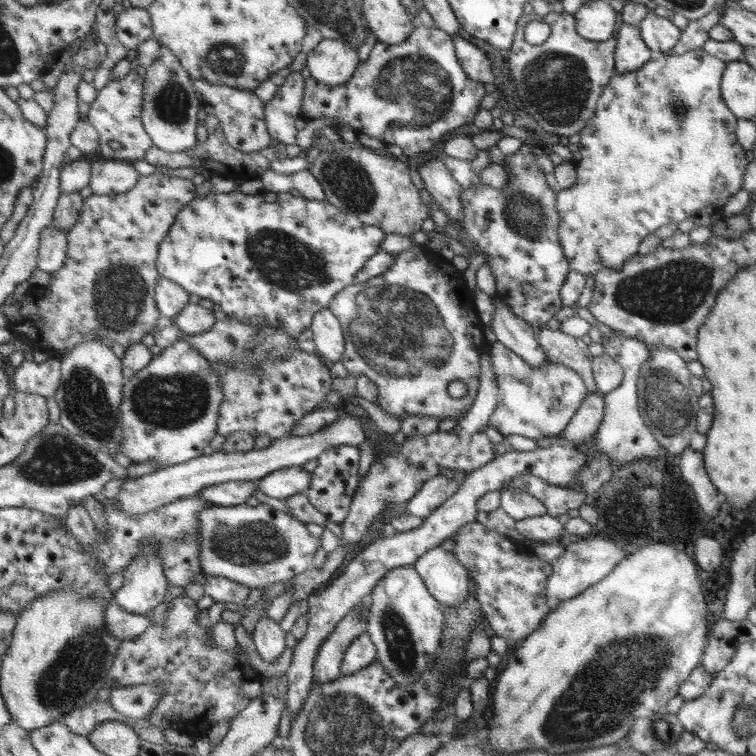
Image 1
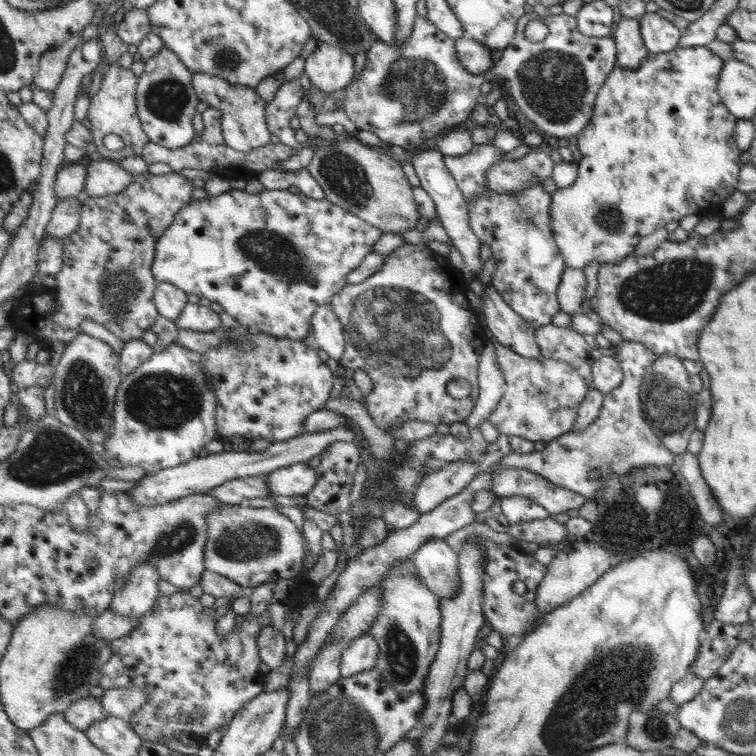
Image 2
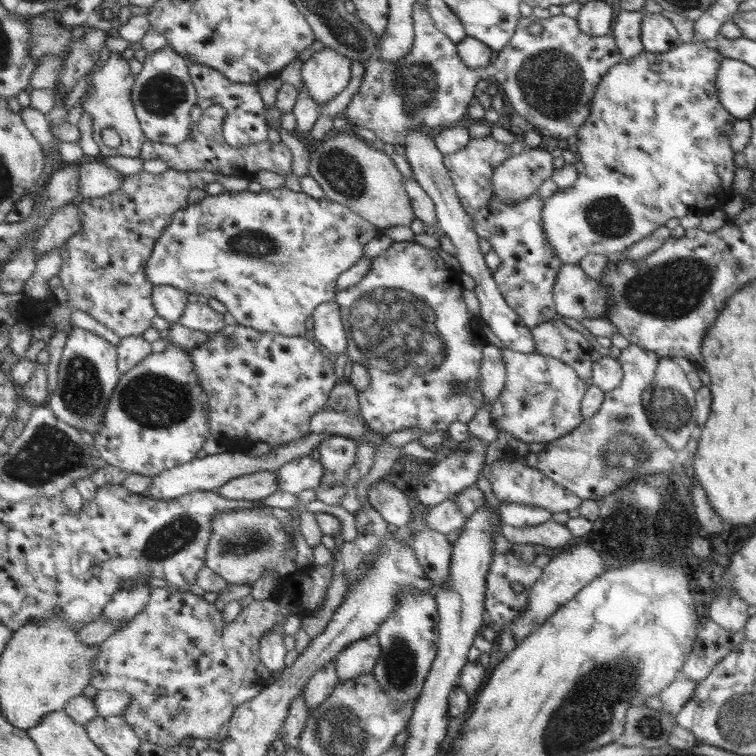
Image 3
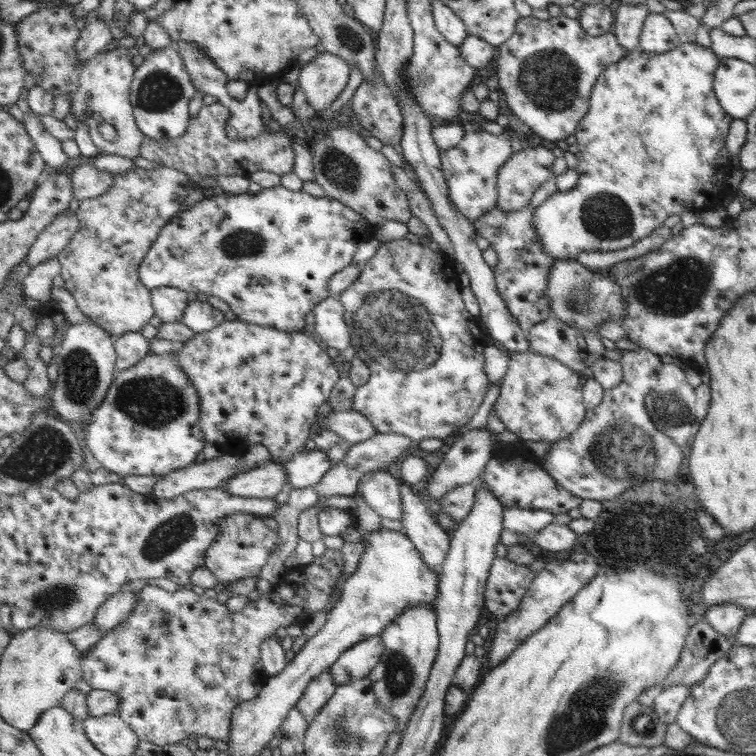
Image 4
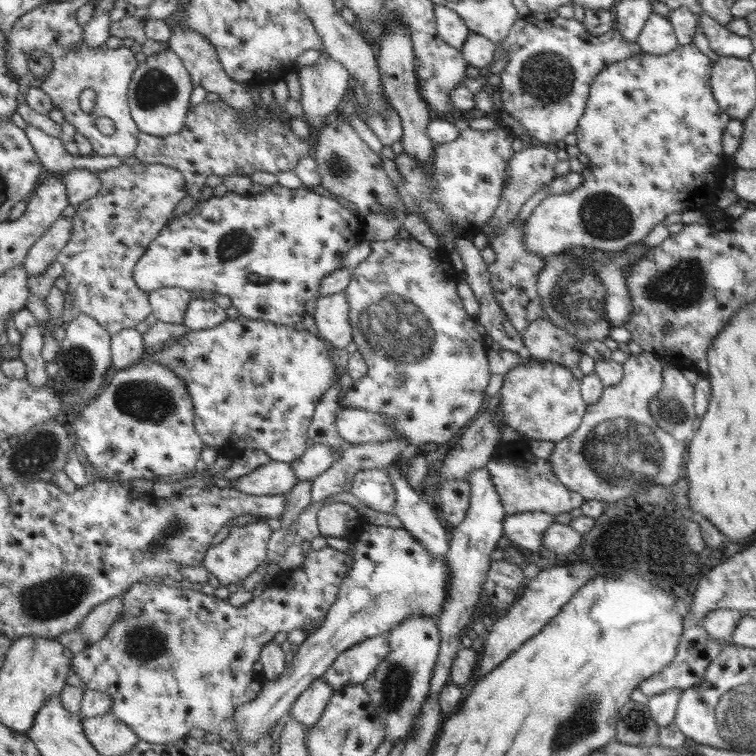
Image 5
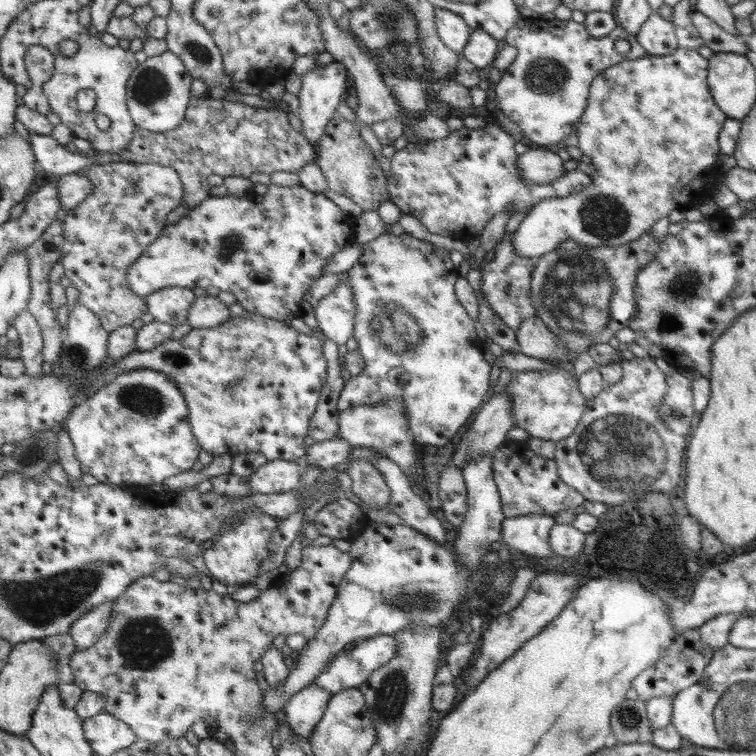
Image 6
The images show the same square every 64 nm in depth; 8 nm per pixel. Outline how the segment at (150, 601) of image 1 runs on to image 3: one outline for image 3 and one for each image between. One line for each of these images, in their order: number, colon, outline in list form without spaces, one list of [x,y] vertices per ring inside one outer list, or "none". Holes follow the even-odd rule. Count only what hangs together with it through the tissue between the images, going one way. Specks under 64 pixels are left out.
2: [[[137,566],[137,570],[127,576],[127,584],[123,588],[117,588],[109,610],[131,620],[143,618],[161,596],[159,580],[161,576],[153,566]]]
3: [[[137,580],[137,588],[135,590],[117,590],[117,594],[113,596],[113,600],[109,602],[109,606],[105,606],[103,618],[109,624],[123,624],[129,622],[133,618],[137,618],[137,614],[141,614],[145,610],[145,606],[151,600],[151,588],[145,584],[147,580]]]

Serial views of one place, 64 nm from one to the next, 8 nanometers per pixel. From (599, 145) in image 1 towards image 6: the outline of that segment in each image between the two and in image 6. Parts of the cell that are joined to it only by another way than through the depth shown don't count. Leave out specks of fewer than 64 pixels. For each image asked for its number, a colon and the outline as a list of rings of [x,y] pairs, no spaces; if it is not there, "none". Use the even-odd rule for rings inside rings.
2: [[[707,46],[675,48],[665,54],[649,54],[637,68],[615,66],[595,94],[587,126],[575,136],[581,152],[577,178],[571,188],[557,188],[549,200],[549,230],[565,268],[581,268],[595,260],[601,266],[619,262],[633,252],[637,242],[655,228],[681,220],[687,214],[703,214],[703,208],[721,206],[735,192],[739,178],[739,148],[733,140],[737,118],[723,106],[717,94],[721,58]]]
3: [[[693,40],[693,42],[687,42],[687,44],[677,44],[673,50],[667,50],[667,52],[661,52],[661,54],[649,54],[649,52],[641,50],[641,54],[635,54],[629,62],[621,60],[619,64],[615,64],[607,70],[607,74],[597,84],[597,90],[593,92],[593,98],[591,98],[591,104],[589,104],[589,116],[575,134],[577,136],[575,150],[577,150],[577,156],[579,156],[579,160],[575,162],[577,182],[567,190],[555,190],[555,194],[549,196],[547,200],[543,200],[543,206],[541,206],[543,234],[545,234],[553,254],[561,260],[561,264],[577,264],[581,260],[581,256],[585,256],[587,252],[603,254],[611,260],[617,260],[617,258],[621,258],[623,250],[627,250],[637,240],[643,240],[645,236],[651,236],[651,232],[659,226],[665,226],[667,220],[671,220],[671,218],[681,220],[687,212],[703,214],[707,210],[721,208],[723,202],[733,196],[731,182],[733,182],[735,168],[733,168],[733,150],[729,148],[729,134],[731,134],[735,118],[721,106],[721,102],[715,94],[715,76],[717,76],[721,60],[723,58],[713,50],[713,46]]]
4: [[[693,42],[687,44],[679,44],[675,50],[665,52],[665,54],[649,54],[643,52],[639,48],[633,48],[629,54],[625,54],[619,62],[609,64],[597,78],[597,82],[591,88],[591,96],[589,96],[589,108],[583,114],[581,122],[577,124],[575,130],[575,146],[577,146],[577,168],[575,172],[579,174],[577,186],[573,186],[573,190],[563,192],[563,194],[553,194],[549,196],[541,206],[537,206],[533,210],[533,226],[535,226],[535,240],[537,244],[543,248],[545,254],[549,254],[553,260],[561,258],[561,260],[575,260],[577,252],[587,250],[587,252],[611,252],[611,250],[623,250],[627,246],[633,246],[637,240],[641,240],[643,236],[649,236],[657,226],[663,226],[665,220],[673,214],[681,216],[681,212],[701,212],[703,208],[711,208],[717,206],[719,200],[729,192],[727,188],[727,178],[731,172],[731,156],[725,150],[725,136],[729,132],[729,124],[733,122],[733,118],[729,114],[725,114],[725,110],[719,106],[719,100],[715,98],[713,92],[713,74],[717,68],[717,58],[711,54],[711,50],[705,50],[701,46]]]
5: [[[677,46],[673,52],[669,54],[661,54],[661,56],[653,56],[653,54],[637,54],[633,58],[625,58],[621,62],[615,62],[607,68],[603,68],[591,88],[589,88],[589,98],[587,98],[587,106],[583,110],[583,116],[579,118],[577,122],[577,130],[575,130],[575,146],[579,148],[581,152],[581,160],[585,160],[585,170],[581,170],[581,176],[583,176],[583,184],[579,188],[575,188],[573,192],[569,194],[559,194],[559,196],[547,196],[543,198],[537,208],[533,208],[533,212],[529,214],[529,218],[525,220],[523,226],[523,246],[529,254],[535,254],[535,256],[549,256],[549,254],[565,254],[567,248],[571,246],[581,246],[585,250],[611,250],[611,252],[617,252],[617,250],[625,250],[629,244],[633,242],[639,242],[643,240],[649,230],[663,222],[665,216],[673,214],[673,212],[683,212],[683,210],[689,210],[689,208],[705,208],[705,206],[711,206],[713,200],[719,196],[721,192],[721,186],[723,186],[723,178],[727,174],[727,156],[723,154],[723,148],[721,148],[721,134],[727,126],[727,122],[731,120],[731,116],[727,116],[715,102],[713,94],[711,94],[711,62],[699,54],[699,50],[695,46]]]
6: [[[677,48],[673,54],[669,56],[647,56],[647,58],[637,58],[637,60],[623,60],[617,66],[609,66],[605,70],[601,70],[601,74],[597,74],[589,86],[589,98],[587,98],[587,108],[581,114],[581,120],[577,124],[577,148],[583,152],[583,160],[591,162],[597,172],[593,174],[593,186],[589,186],[587,190],[579,192],[579,194],[571,194],[567,198],[551,198],[551,200],[541,200],[537,206],[533,206],[525,218],[521,220],[521,224],[517,226],[517,230],[513,232],[513,252],[523,258],[523,260],[531,260],[535,262],[541,254],[551,252],[557,248],[557,242],[561,240],[575,240],[577,244],[587,244],[587,246],[623,246],[629,244],[633,240],[639,240],[653,224],[655,220],[669,216],[671,210],[685,210],[687,206],[695,206],[699,204],[699,200],[707,198],[707,192],[715,186],[715,180],[721,176],[721,172],[715,168],[715,158],[719,154],[719,144],[717,144],[717,134],[723,128],[721,124],[725,122],[725,114],[715,106],[711,94],[709,94],[709,86],[707,86],[707,62],[699,56],[699,52],[695,50],[683,50]]]

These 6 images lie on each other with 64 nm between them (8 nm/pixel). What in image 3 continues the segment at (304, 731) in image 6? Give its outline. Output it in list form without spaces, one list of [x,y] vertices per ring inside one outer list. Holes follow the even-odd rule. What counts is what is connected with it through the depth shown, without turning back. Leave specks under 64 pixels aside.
[[[337,660],[331,662],[331,664],[327,664],[327,666],[323,668],[323,672],[317,672],[317,674],[309,680],[309,686],[307,686],[305,694],[303,694],[309,712],[315,712],[317,708],[321,708],[323,702],[333,696],[337,684],[341,682],[341,680],[337,678],[335,664],[337,664]]]

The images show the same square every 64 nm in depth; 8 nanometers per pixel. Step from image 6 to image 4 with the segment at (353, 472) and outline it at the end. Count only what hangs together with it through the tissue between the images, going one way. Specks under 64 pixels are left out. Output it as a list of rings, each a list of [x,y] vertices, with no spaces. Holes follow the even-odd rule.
[[[369,472],[361,478],[357,496],[379,516],[391,520],[403,520],[403,500],[399,488],[399,474],[391,472]]]

